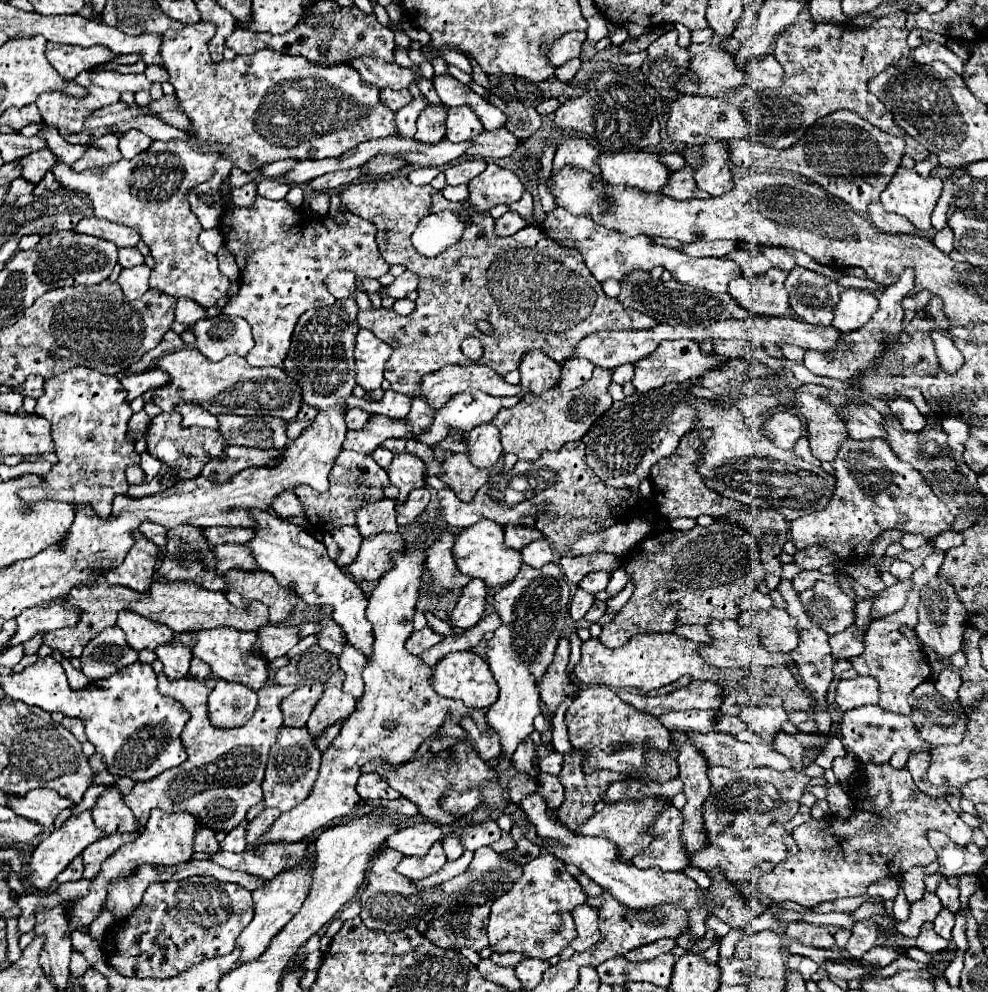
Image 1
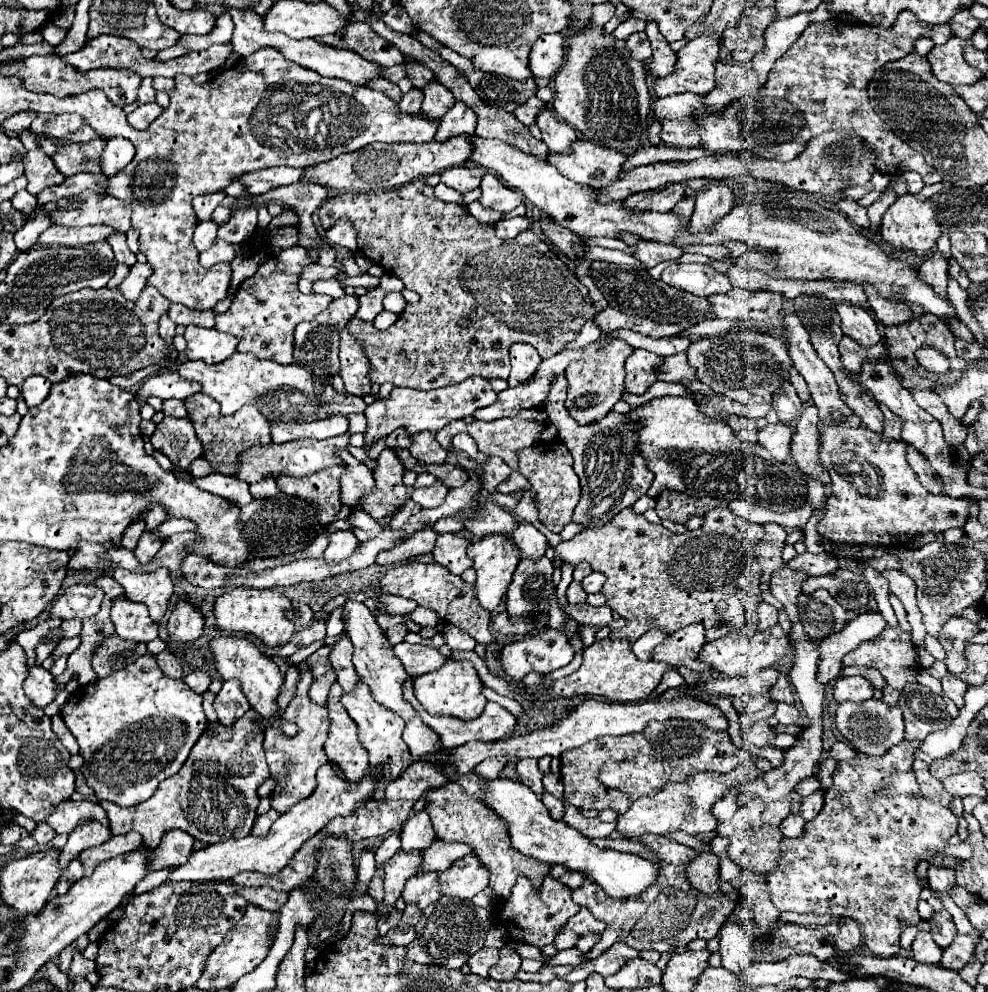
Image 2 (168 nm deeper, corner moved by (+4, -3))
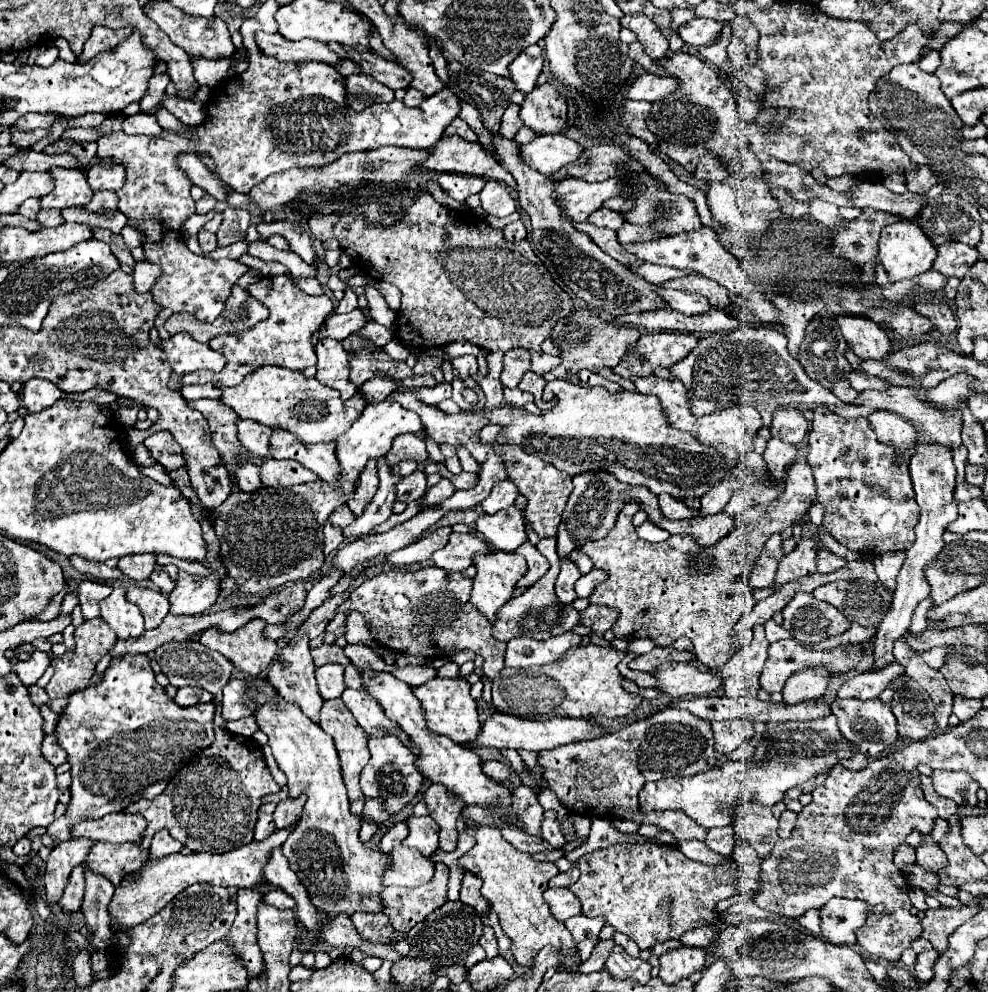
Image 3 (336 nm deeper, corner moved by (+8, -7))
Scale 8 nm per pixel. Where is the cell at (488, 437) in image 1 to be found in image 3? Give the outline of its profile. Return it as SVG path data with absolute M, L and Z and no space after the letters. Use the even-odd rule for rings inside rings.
M502 480L500 484L494 484L492 494L486 500L482 500L482 510L486 514L494 514L514 504L516 496L518 496L518 488L512 484L512 480Z

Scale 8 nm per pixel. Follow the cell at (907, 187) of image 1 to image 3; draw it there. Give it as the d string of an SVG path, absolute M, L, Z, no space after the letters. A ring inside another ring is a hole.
M902 218L888 224L880 234L878 258L890 274L890 280L914 278L932 268L936 248L912 218Z

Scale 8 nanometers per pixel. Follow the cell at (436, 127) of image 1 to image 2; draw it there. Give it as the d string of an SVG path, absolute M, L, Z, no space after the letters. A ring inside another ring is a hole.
M430 80L424 88L424 102L422 102L422 114L424 116L432 116L432 120L440 120L450 108L454 100L452 92L442 86L438 80Z

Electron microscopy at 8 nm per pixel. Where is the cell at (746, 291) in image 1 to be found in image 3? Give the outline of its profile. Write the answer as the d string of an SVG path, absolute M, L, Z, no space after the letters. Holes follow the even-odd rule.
M660 286L660 296L670 304L672 310L678 310L686 316L694 316L694 314L706 314L712 310L712 304L708 304L708 300L704 300L704 296L700 294L692 294L692 292L682 292L682 290L668 290Z

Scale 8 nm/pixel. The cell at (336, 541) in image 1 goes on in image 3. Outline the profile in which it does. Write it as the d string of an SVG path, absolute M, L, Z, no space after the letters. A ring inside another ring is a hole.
M330 522L324 524L324 554L332 554L334 550L338 550L340 546L344 544L344 536L342 536L342 530L332 526Z

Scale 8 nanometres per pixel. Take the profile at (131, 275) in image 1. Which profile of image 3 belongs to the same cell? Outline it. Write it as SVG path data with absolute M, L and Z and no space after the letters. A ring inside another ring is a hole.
M136 262L134 274L132 274L136 292L140 292L140 294L142 294L142 292L150 292L150 288L152 288L152 284L154 284L154 280L156 280L158 274L160 274L160 268L158 268L156 264Z

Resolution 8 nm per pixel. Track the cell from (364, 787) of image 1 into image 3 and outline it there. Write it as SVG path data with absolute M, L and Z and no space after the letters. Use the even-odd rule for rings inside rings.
M380 734L380 736L368 736L368 748L370 748L370 762L364 766L360 774L362 792L366 796L382 796L388 806L388 814L398 814L408 802L414 800L418 794L424 778L420 776L418 768L414 766L414 754L410 748L400 744L398 736L392 734Z

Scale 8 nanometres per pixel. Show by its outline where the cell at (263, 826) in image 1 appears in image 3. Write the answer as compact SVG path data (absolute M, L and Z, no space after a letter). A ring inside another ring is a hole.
M276 804L260 806L258 822L256 822L256 828L254 828L254 840L264 840L266 836L270 836L276 830L276 824L274 824L274 818L272 818L274 808L276 808Z

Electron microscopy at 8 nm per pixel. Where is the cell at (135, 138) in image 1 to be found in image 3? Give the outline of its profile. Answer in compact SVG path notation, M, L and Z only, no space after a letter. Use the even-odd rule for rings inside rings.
M100 158L100 162L88 170L88 184L92 190L116 192L124 184L124 180L126 180L124 164L118 164L108 158Z

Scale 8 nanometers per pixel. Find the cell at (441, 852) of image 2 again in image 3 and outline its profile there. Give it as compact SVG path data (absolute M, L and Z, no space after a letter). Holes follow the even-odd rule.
M396 846L390 852L392 868L384 874L384 886L422 886L434 876L434 862L416 848Z

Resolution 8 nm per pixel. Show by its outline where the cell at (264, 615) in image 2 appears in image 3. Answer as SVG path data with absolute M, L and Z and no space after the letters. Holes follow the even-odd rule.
M248 620L242 628L234 632L220 632L218 628L208 628L202 632L200 642L206 648L224 654L238 672L258 676L266 672L278 654L278 642L264 636L264 620Z

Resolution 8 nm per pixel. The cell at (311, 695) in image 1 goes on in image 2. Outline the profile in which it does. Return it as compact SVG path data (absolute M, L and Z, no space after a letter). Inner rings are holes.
M328 670L322 678L314 680L312 688L310 688L310 696L316 704L326 704L326 698L328 698L328 690L330 686L336 682L336 672L334 670Z

